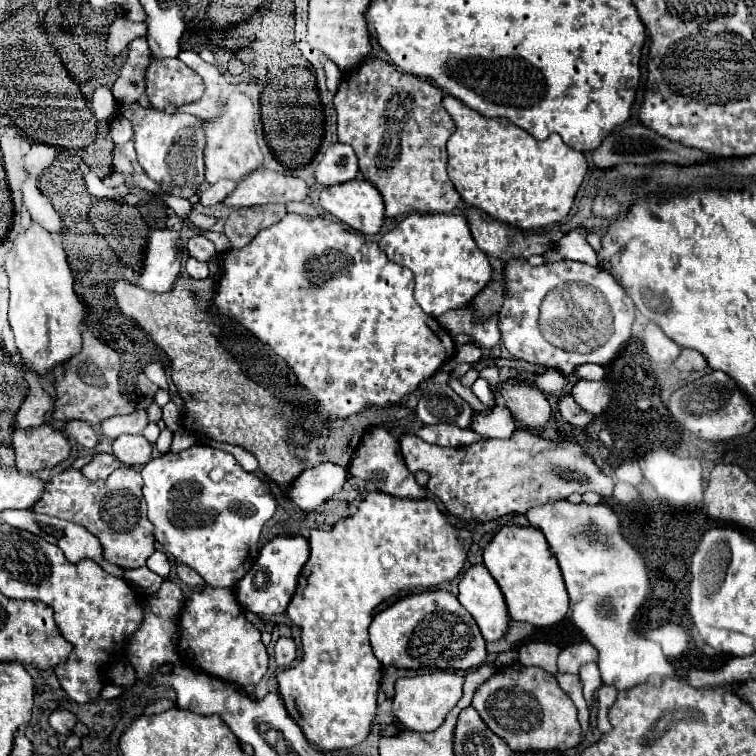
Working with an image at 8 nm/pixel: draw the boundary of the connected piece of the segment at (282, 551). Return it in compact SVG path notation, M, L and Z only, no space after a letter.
M301 534L275 536L261 548L251 570L243 576L243 580L239 580L239 584L235 588L237 600L243 604L243 608L247 608L259 616L273 616L273 614L285 612L287 604L295 592L297 576L299 576L301 568L305 566L307 558L309 558L307 538L303 538Z

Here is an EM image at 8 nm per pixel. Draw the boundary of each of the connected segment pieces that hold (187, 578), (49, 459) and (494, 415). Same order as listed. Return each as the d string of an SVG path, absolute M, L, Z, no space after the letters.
M175 562L175 566L177 566L177 576L185 584L189 584L189 586L203 586L205 584L205 580L197 572L193 572L193 568L189 568L189 566L181 564L181 562Z
M39 426L35 430L15 430L13 448L15 448L15 456L17 456L15 466L19 472L39 472L45 468L53 468L53 466L61 464L63 460L67 460L69 452L71 452L67 438L59 430L53 430L51 426Z
M497 406L495 410L489 410L485 414L475 414L471 428L479 432L483 438L501 438L501 440L509 440L515 432L511 412L507 412L505 406Z

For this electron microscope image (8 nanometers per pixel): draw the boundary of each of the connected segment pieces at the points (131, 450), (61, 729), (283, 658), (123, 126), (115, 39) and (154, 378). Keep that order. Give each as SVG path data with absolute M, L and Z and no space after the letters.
M123 434L113 440L113 454L125 466L145 466L151 460L153 446L143 436Z
M57 708L57 710L53 710L51 716L49 716L49 726L51 726L57 734L63 734L63 736L65 736L65 734L71 734L75 722L77 722L75 714L69 712L69 710L65 710L65 708Z
M279 638L277 640L277 644L275 644L275 660L277 660L277 666L287 668L295 660L295 654L297 654L297 648L295 648L293 638Z
M123 117L114 119L110 125L110 135L115 144L125 144L133 138L131 122Z
M117 18L109 30L109 54L113 56L121 54L131 40L135 40L137 36L145 36L145 34L147 34L145 24L131 22L129 18Z
M159 362L149 364L149 366L145 368L145 376L151 376L151 382L159 382L161 388L167 388L167 378L165 378L163 366L161 366Z

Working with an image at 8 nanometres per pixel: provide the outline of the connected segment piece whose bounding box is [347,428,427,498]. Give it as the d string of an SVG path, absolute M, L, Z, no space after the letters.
M375 428L375 432L367 432L367 436L363 436L361 446L358 447L347 468L351 476L369 480L377 490L387 492L391 496L399 496L399 498L425 498L427 496L427 490L419 486L415 476L407 470L403 456L399 452L399 442L387 430Z

